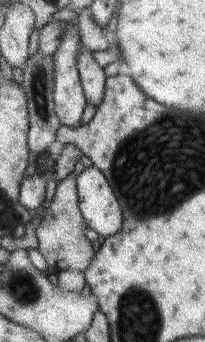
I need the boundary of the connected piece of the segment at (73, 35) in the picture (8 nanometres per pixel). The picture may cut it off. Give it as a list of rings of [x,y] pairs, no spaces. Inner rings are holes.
[[[63,23],[63,30],[67,34],[63,34],[59,50],[52,54],[54,111],[61,125],[74,129],[82,124],[81,117],[87,103],[77,72],[77,56],[81,54],[83,43],[78,25]]]

